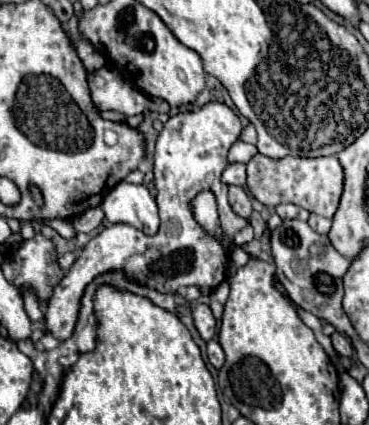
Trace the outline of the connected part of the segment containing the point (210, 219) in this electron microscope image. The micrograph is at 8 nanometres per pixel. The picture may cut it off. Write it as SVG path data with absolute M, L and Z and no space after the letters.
M201 192L197 194L197 198L193 200L193 214L195 220L213 236L223 236L223 230L219 226L217 220L217 206L215 206L215 198L211 192Z

